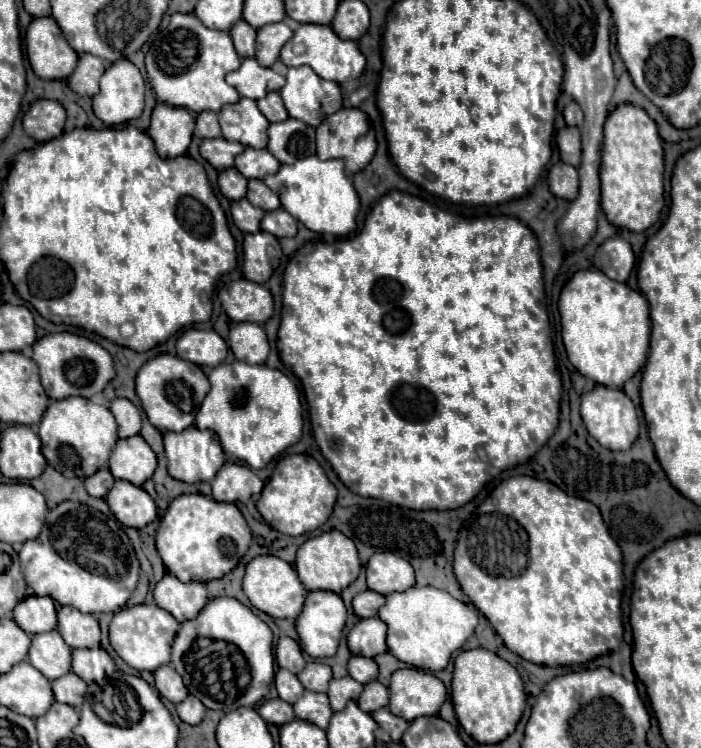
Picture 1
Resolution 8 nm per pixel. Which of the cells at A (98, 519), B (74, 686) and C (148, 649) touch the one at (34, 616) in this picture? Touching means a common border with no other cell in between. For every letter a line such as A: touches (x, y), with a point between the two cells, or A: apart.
A: touches (45, 595)
B: apart
C: apart

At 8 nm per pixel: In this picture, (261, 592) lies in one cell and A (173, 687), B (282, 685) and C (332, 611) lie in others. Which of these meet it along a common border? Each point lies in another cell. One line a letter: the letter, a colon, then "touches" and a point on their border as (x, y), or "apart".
A: apart
B: apart
C: touches (303, 606)

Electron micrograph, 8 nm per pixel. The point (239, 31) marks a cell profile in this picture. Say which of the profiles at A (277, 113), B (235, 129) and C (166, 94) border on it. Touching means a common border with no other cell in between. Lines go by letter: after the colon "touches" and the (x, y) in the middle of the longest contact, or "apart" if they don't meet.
A: apart
B: apart
C: touches (234, 46)

